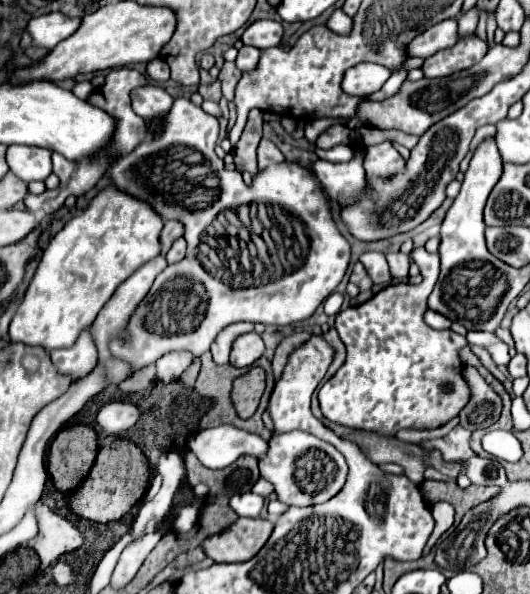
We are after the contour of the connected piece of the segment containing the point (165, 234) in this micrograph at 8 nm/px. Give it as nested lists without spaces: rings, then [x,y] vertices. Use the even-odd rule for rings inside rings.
[[[166,221],[164,229],[162,229],[162,237],[160,237],[160,243],[162,243],[162,255],[166,255],[166,251],[170,249],[172,241],[176,237],[182,237],[184,233],[184,227],[180,221]]]

